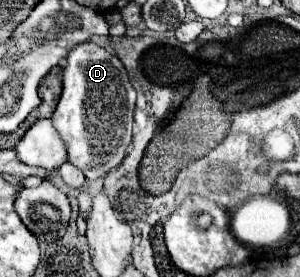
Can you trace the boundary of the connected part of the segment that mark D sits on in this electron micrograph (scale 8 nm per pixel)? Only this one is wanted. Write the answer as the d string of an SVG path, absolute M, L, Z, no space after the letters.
M83 42L69 52L63 70L63 94L51 120L67 148L67 162L77 166L87 180L97 180L123 162L131 144L133 108L135 90L113 52L93 42Z

